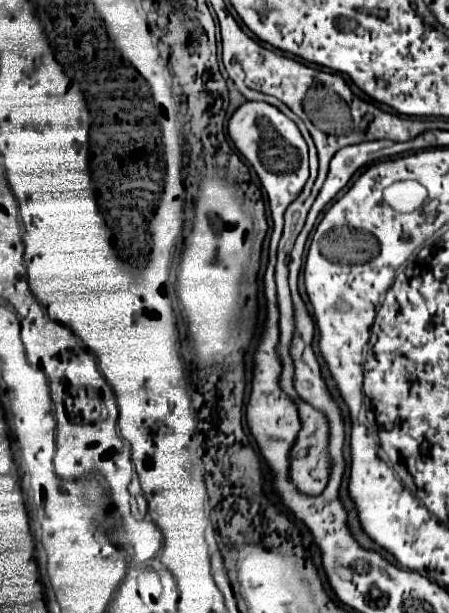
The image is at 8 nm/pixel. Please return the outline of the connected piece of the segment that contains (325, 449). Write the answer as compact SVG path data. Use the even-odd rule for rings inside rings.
M301 399L301 435L297 437L297 443L293 447L293 463L291 463L291 475L293 475L293 483L297 483L299 491L303 493L313 493L319 495L327 483L329 483L329 475L333 469L333 461L329 455L329 421L327 415L323 415L317 407L309 405L305 399Z

